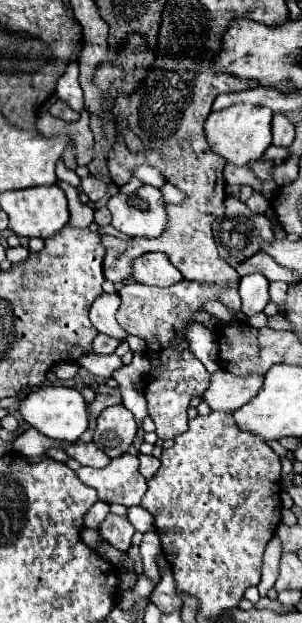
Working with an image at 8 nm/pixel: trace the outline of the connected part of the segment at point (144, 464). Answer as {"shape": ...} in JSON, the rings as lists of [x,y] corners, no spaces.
{"shape":[[[138,454],[138,458],[140,458],[140,472],[144,474],[146,480],[150,480],[158,470],[160,460],[154,458],[154,456],[146,456],[146,454]]]}

